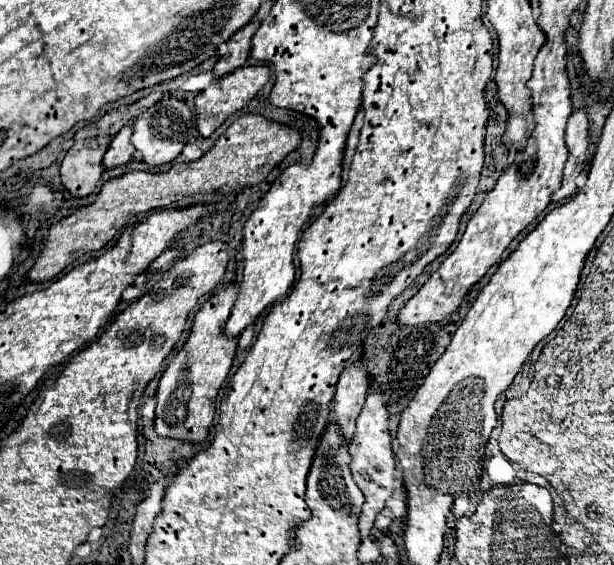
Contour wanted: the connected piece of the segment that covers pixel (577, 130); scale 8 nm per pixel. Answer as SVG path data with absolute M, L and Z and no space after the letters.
M584 109L574 111L572 117L568 119L566 147L568 147L570 155L564 165L564 181L562 181L562 187L552 195L552 203L560 203L576 191L574 181L584 167L586 149L588 149L588 115Z

